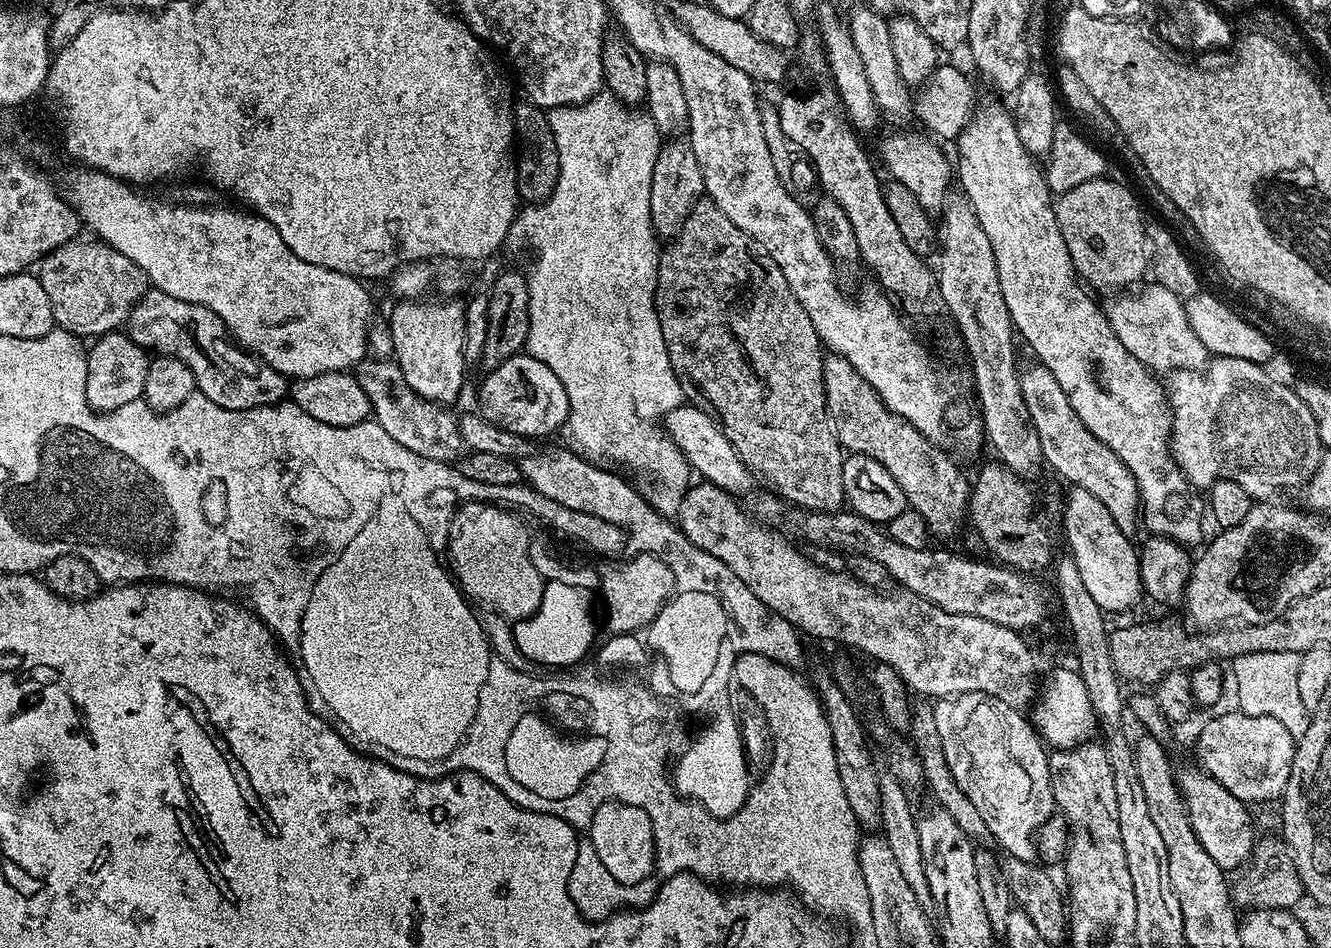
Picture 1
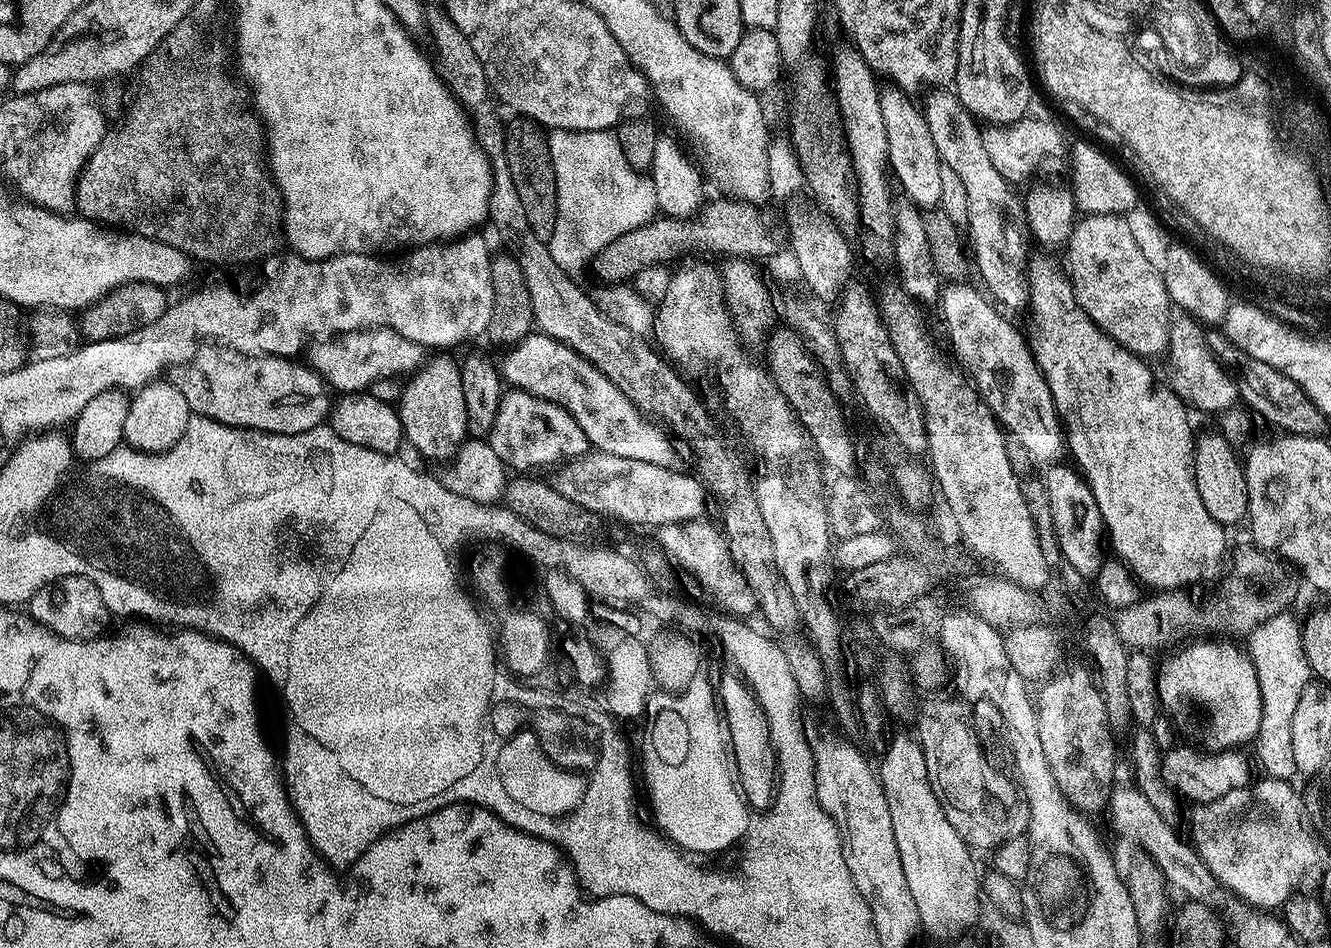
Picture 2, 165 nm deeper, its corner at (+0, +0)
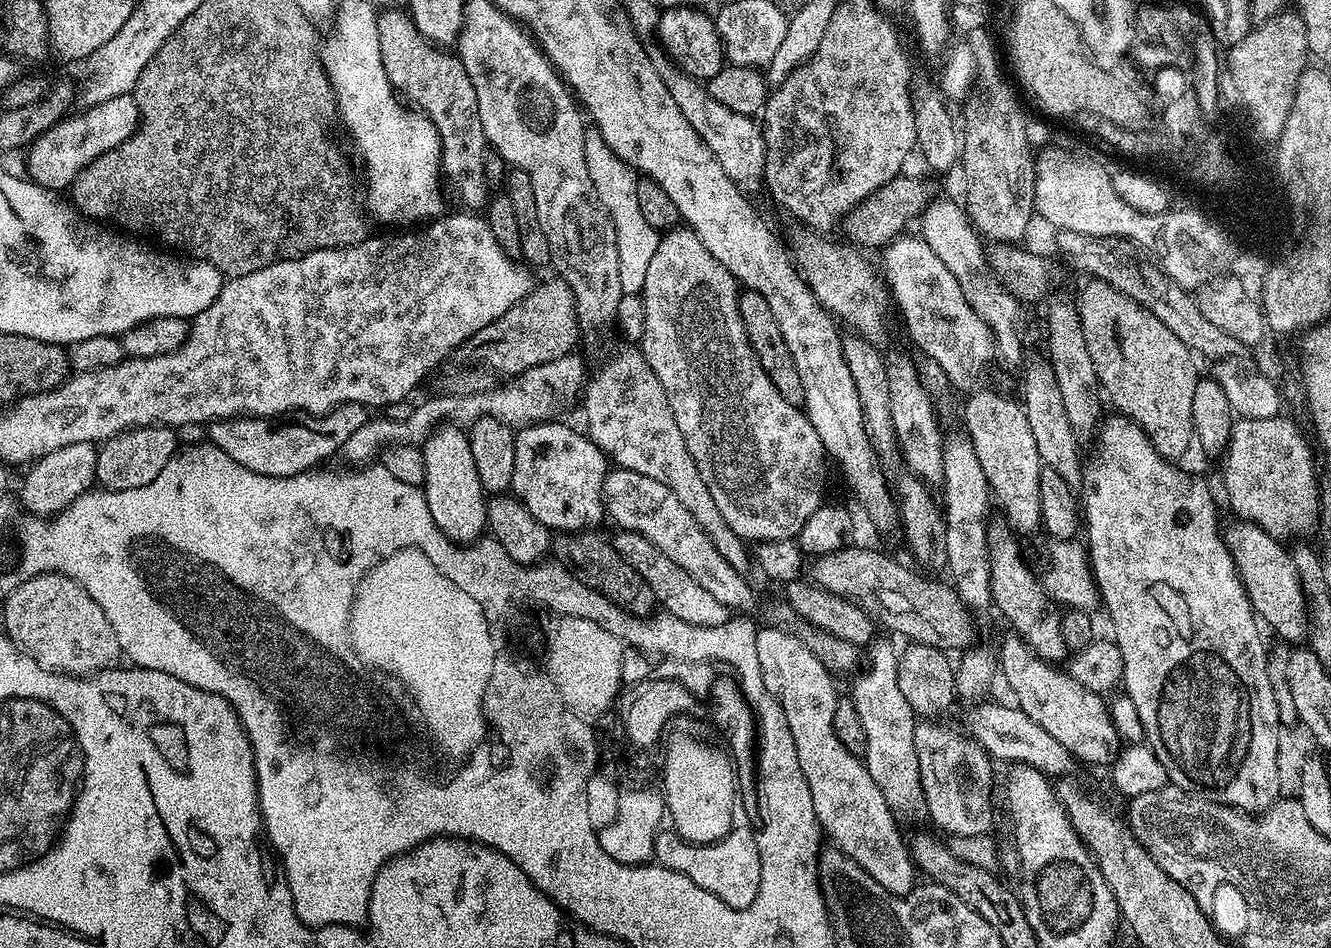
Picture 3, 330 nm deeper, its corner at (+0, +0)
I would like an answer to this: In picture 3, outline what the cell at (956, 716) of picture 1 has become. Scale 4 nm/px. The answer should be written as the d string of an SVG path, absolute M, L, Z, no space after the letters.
M921 719L914 730L914 750L918 750L922 790L928 807L927 819L933 820L949 837L982 835L993 831L992 767L994 761L981 744L970 742L969 737L964 736L959 736L952 728L943 728L940 722L933 722L931 719Z

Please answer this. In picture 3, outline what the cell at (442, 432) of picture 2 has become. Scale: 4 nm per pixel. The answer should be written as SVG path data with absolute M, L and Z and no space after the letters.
M447 423L435 429L422 445L426 462L426 478L422 491L426 498L426 506L430 506L430 518L446 534L446 538L457 546L468 546L481 539L488 527L488 500L482 482L478 478L478 469L474 467L474 454L470 454L468 432L454 423Z

